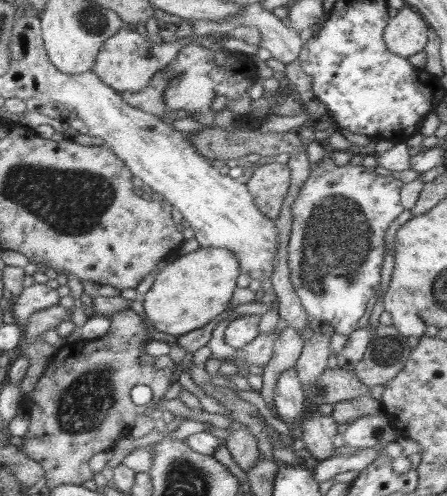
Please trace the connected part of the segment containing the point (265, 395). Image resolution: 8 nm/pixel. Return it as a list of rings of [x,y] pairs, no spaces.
[[[284,328],[275,343],[274,356],[264,366],[263,387],[258,390],[268,407],[274,407],[274,396],[276,396],[276,389],[274,388],[276,388],[278,378],[282,376],[282,372],[296,368],[303,346],[303,341],[293,328]]]

